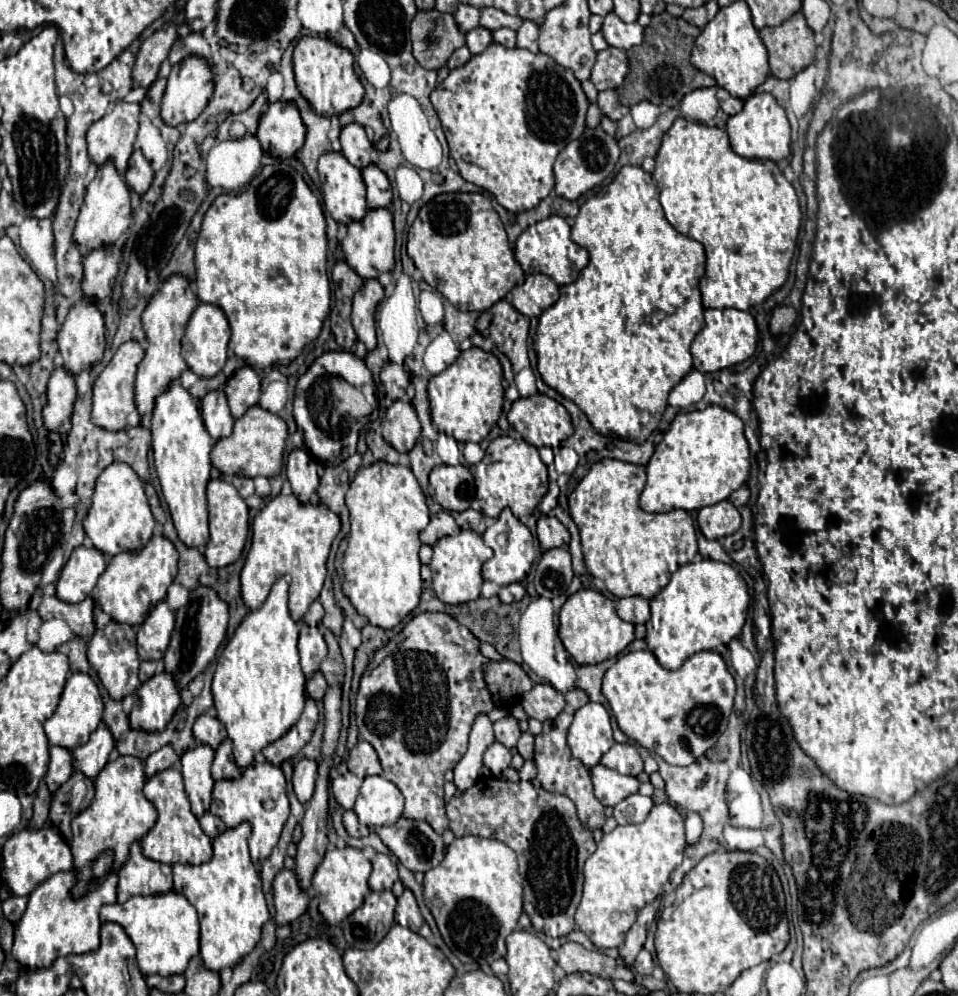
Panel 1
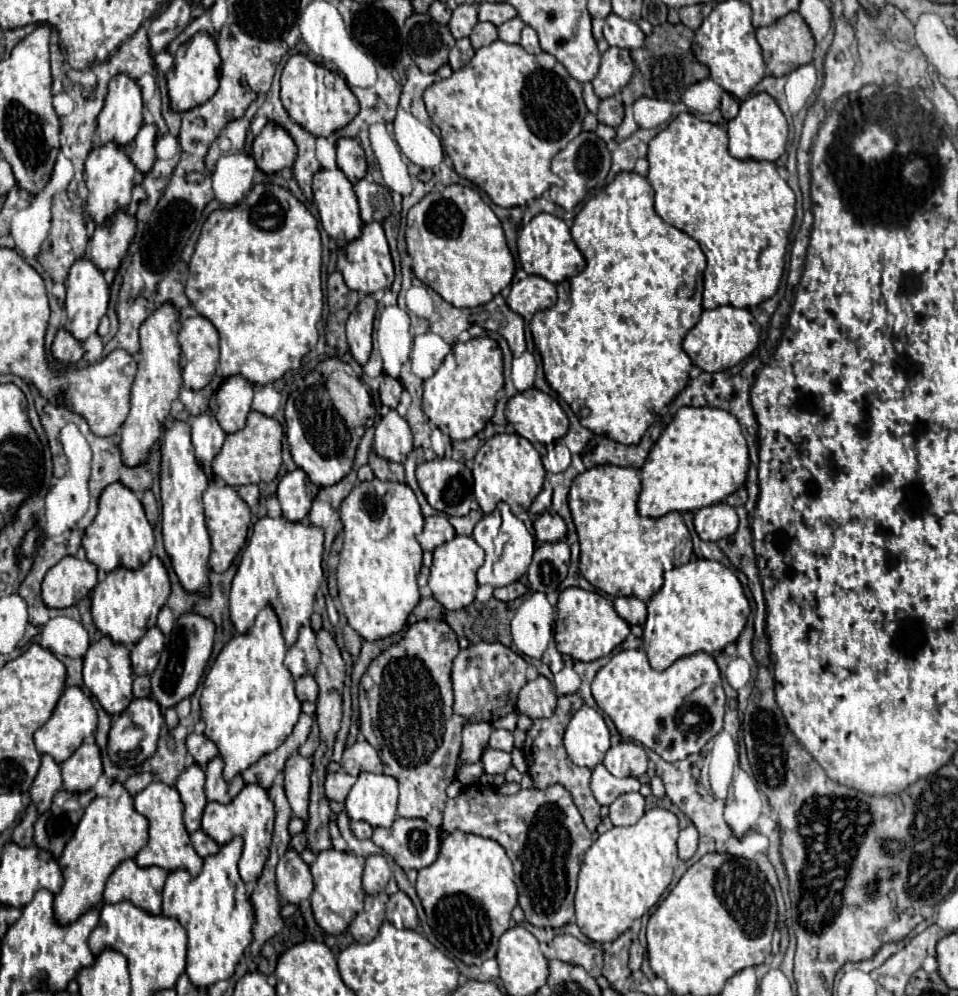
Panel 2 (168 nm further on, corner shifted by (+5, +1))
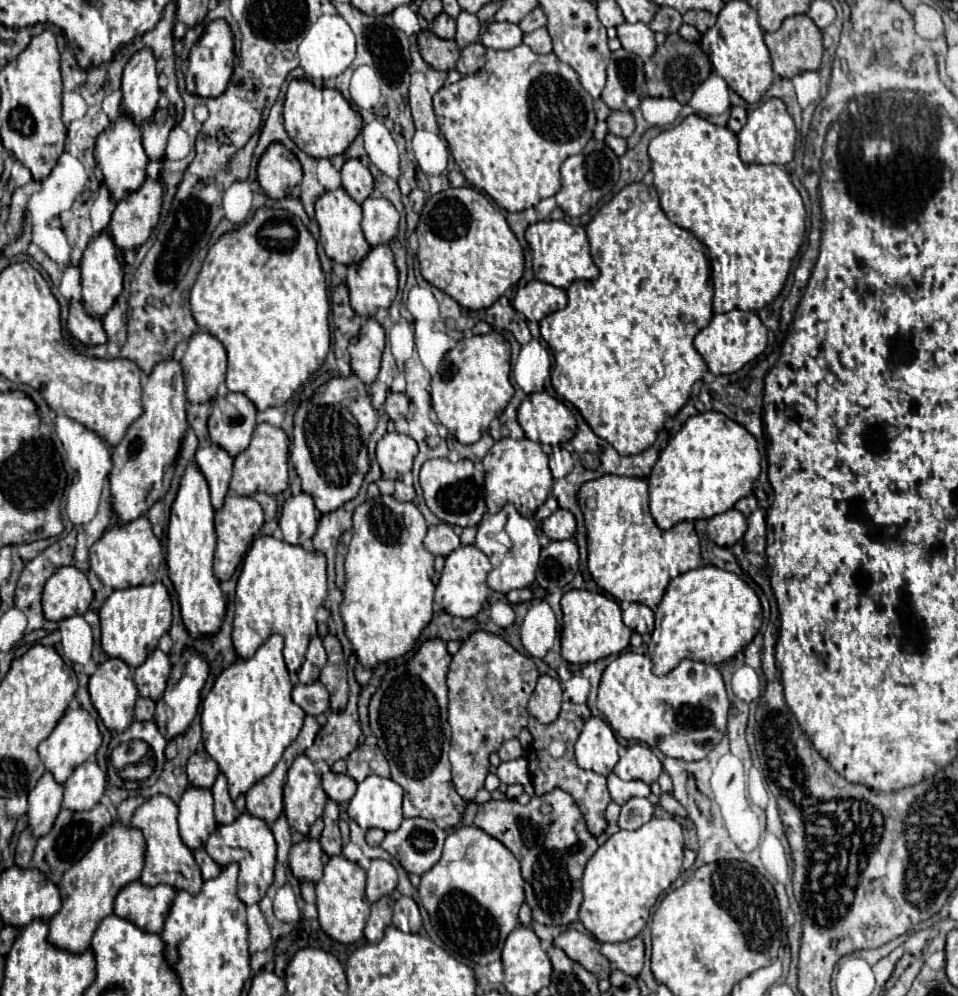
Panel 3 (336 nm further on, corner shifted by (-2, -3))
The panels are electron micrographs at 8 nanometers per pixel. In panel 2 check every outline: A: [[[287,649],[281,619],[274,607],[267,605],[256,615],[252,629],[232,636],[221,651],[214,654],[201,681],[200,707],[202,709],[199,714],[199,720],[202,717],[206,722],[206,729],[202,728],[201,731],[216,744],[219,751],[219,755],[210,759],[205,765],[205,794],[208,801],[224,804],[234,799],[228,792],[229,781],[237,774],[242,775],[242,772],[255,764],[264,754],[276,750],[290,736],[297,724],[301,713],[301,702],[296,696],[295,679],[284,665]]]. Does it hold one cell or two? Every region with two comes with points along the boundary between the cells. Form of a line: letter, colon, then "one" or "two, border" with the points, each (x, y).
A: two, border (219, 755), (223, 761), (222, 776), (228, 781)

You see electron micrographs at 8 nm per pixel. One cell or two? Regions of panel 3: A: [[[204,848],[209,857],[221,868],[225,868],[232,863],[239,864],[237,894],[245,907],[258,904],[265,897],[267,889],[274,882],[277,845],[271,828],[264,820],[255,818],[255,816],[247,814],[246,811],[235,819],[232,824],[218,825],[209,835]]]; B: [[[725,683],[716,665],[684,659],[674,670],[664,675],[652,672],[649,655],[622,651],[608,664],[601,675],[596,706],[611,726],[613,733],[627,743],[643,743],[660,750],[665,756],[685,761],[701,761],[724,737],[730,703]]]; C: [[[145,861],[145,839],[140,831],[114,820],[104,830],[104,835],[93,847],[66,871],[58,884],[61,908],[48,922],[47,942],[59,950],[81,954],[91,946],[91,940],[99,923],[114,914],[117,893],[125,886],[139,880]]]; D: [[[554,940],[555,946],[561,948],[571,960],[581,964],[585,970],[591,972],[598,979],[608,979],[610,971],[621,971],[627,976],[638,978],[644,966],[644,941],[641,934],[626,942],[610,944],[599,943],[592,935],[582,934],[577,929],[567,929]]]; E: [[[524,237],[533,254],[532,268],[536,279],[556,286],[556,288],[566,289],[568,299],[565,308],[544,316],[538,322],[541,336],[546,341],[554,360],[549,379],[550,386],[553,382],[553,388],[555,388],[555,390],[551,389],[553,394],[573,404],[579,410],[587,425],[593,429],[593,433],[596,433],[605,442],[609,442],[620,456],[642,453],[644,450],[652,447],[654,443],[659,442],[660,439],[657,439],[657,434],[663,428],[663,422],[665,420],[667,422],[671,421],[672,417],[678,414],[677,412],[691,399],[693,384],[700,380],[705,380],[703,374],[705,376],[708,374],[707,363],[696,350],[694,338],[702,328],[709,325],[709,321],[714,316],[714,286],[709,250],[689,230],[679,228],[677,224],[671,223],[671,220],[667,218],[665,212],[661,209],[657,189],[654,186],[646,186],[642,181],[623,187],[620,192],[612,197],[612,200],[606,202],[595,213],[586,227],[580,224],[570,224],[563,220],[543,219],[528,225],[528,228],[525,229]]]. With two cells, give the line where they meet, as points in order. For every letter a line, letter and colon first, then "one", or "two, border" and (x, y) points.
A: one
B: one
C: one
D: two, border (600, 943), (600, 953), (608, 961), (610, 970)
E: two, border (586, 227), (585, 233), (590, 255), (599, 272), (595, 279), (573, 281), (566, 289)

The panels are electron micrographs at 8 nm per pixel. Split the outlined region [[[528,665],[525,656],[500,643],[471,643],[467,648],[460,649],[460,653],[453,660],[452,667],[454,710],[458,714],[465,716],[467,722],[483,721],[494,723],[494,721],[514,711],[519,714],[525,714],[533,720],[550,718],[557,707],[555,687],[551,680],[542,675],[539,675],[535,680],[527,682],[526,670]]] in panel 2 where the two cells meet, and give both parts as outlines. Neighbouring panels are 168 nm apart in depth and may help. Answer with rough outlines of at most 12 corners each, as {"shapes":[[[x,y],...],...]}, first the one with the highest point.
{"shapes":[[[470,644],[453,660],[454,710],[467,722],[517,711],[526,657]],[[539,675],[520,690],[517,713],[550,718],[557,707],[551,680]]]}

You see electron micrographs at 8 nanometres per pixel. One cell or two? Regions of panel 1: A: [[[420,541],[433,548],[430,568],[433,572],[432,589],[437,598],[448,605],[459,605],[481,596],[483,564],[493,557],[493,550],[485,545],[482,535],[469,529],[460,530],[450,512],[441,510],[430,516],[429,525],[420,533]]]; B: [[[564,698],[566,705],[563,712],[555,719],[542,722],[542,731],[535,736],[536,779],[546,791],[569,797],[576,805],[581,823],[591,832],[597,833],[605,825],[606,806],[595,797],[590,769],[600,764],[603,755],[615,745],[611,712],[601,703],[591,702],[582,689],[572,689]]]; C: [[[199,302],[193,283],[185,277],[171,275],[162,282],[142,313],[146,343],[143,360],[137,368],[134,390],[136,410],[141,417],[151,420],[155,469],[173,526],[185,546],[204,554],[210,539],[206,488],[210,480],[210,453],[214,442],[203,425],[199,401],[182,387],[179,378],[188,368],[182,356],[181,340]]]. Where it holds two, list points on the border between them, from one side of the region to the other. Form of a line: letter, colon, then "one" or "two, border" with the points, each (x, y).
A: two, border (460, 530), (452, 535), (442, 536), (431, 545)
B: two, border (589, 702), (583, 704), (574, 713), (566, 734), (566, 745), (570, 753), (589, 769)
C: two, border (179, 380), (175, 379), (154, 401), (151, 417)

